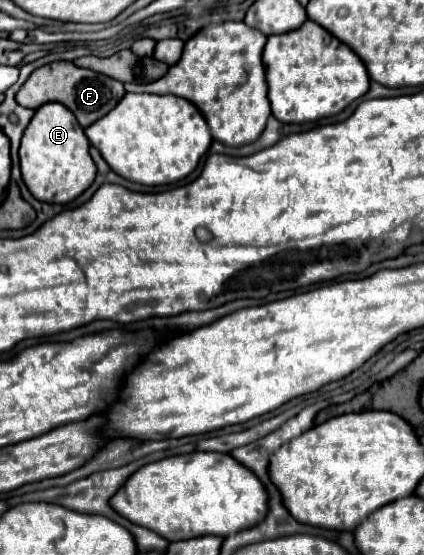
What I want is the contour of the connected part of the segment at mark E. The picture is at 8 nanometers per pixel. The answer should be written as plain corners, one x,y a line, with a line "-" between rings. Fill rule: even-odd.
59,102
43,104
35,112
21,140
19,160
21,160
23,182
29,188
29,192
37,200
49,204
67,204
75,200
91,186
97,172
89,156
89,140
83,128
75,120
73,112
63,108
63,104

